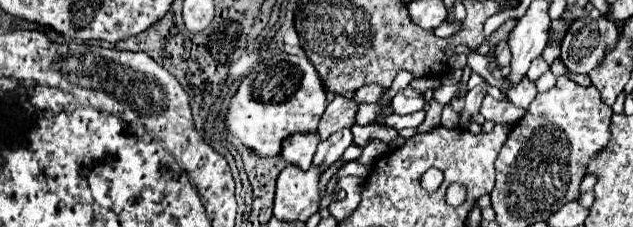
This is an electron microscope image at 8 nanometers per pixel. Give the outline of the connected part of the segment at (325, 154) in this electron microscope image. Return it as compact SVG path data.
M341 129L333 135L329 135L327 141L319 143L317 147L317 153L315 153L315 159L313 159L313 165L319 167L321 173L325 173L335 161L341 159L341 155L345 153L345 149L353 145L353 133L351 129Z

